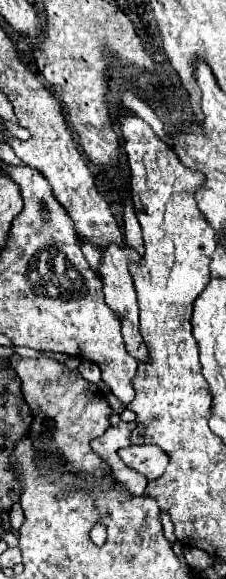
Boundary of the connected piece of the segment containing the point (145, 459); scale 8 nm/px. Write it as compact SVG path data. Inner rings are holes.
M131 445L119 451L119 457L127 467L143 473L147 479L157 479L165 473L169 457L163 449L155 445ZM137 455L137 457L135 457Z

